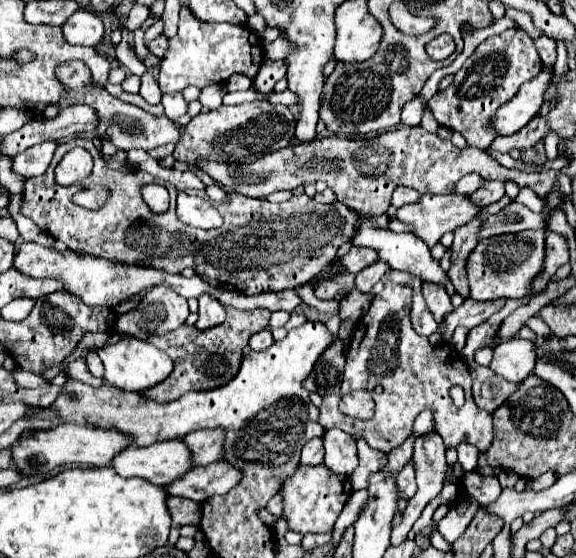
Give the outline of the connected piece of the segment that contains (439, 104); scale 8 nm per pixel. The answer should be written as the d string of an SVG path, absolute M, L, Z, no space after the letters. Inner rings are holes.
M507 29L501 35L487 37L465 65L455 73L455 81L429 99L427 107L439 125L459 131L469 147L487 149L498 136L495 130L487 130L497 109L511 99L523 81L535 77L543 69L541 59L533 47L533 39L523 29Z

